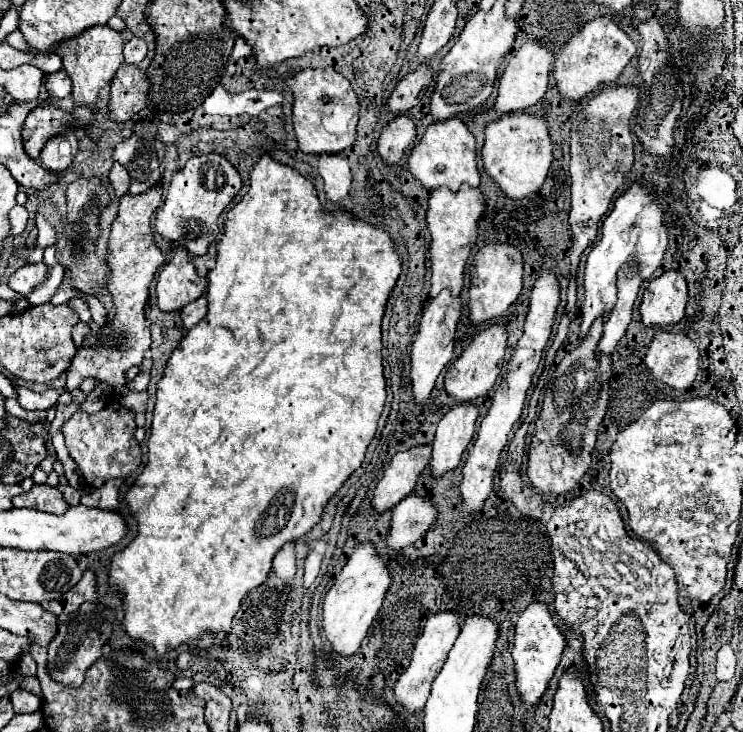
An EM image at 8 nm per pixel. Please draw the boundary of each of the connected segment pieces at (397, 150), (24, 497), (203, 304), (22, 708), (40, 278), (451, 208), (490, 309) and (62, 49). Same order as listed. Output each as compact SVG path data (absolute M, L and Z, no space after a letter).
M397 115L393 121L389 121L383 127L383 133L379 137L379 153L385 159L385 163L395 165L403 157L405 149L415 141L417 125L415 119L409 115Z
M33 485L31 491L17 495L17 499L13 499L13 505L29 507L29 509L37 509L37 511L53 513L53 515L63 515L69 507L63 495L59 493L59 489L49 485Z
M201 295L197 301L193 301L193 303L189 303L189 305L185 305L185 307L181 309L183 329L185 329L185 331L191 329L197 321L201 321L201 319L205 317L205 313L207 313L207 297Z
M15 689L9 695L9 699L13 703L15 713L35 713L41 707L41 697L39 695L33 695L33 693L25 691L25 689Z
M41 261L35 265L27 265L17 269L11 277L9 277L9 287L15 289L21 295L29 295L35 287L39 287L39 283L43 283L49 277L49 267Z
M463 183L455 193L447 187L439 187L429 197L427 225L431 233L431 297L437 297L443 289L451 289L453 295L459 295L463 289L463 271L471 253L471 247L477 241L477 219L485 209L483 191Z
M487 243L477 251L471 265L471 287L469 287L469 309L471 323L489 321L507 311L507 307L519 297L523 289L523 257L511 243Z
M107 25L89 27L81 35L53 45L49 51L57 53L63 59L63 69L73 79L73 99L79 105L95 105L101 87L105 87L113 79L115 71L123 63L123 35Z

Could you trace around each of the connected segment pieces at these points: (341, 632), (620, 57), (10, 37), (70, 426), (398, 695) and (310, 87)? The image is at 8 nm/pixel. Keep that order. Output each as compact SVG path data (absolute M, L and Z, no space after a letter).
M365 541L353 551L347 565L335 577L335 583L329 589L323 603L323 631L337 653L353 655L359 649L361 641L367 635L367 629L371 627L373 619L377 617L383 605L389 587L391 587L391 573L387 569L387 563L377 553L375 545L371 541Z
M601 15L587 21L579 29L579 33L567 45L561 47L561 53L553 63L553 75L557 79L559 93L571 101L581 101L599 85L615 83L629 59L635 55L635 51L635 43L623 29L619 29L619 25L609 15Z
M18 30L8 34L1 43L5 42L11 45L11 47L19 49L19 51L27 51L29 49L29 43L25 43L25 37Z
M109 397L107 405L99 413L75 413L63 423L61 433L65 435L65 445L69 457L77 463L81 477L87 487L101 487L113 477L129 477L141 465L141 447L135 441L135 413L127 409L117 397Z
M439 611L439 613L433 613L427 617L423 635L419 637L419 641L415 645L411 665L405 669L405 673L399 677L399 681L395 685L395 699L403 707L407 707L415 713L421 713L421 709L425 707L425 701L429 697L431 683L437 677L437 671L441 671L441 663L445 663L447 653L451 651L459 631L461 631L461 625L459 625L459 613L457 611Z
M305 69L287 79L295 103L293 103L293 127L299 149L303 153L339 153L355 143L355 127L359 115L359 99L351 89L351 83L335 69Z

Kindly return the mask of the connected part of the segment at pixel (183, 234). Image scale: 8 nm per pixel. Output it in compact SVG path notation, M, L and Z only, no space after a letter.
M207 153L191 157L187 165L173 175L165 205L159 209L155 219L157 233L173 241L175 245L187 247L191 255L205 255L209 243L217 239L219 233L217 219L221 211L233 201L241 187L243 187L241 175L223 155Z

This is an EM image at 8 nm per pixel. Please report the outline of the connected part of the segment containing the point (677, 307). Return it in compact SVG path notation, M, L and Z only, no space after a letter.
M665 271L653 279L641 299L645 327L669 327L681 321L687 305L687 281L679 271Z

